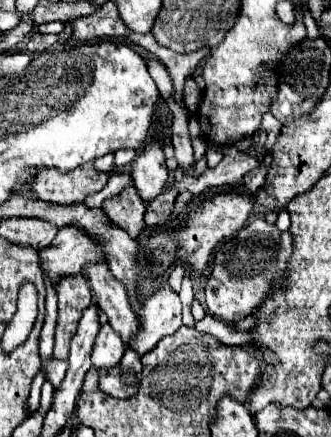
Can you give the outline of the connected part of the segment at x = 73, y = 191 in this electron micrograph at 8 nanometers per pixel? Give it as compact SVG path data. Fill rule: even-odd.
M89 162L89 166L79 166L77 170L71 170L69 174L57 174L57 170L43 170L35 182L31 184L31 192L37 200L43 202L53 202L53 204L81 204L85 200L85 196L95 194L99 190L103 190L103 186L107 184L109 174L101 174L93 168L93 162Z

